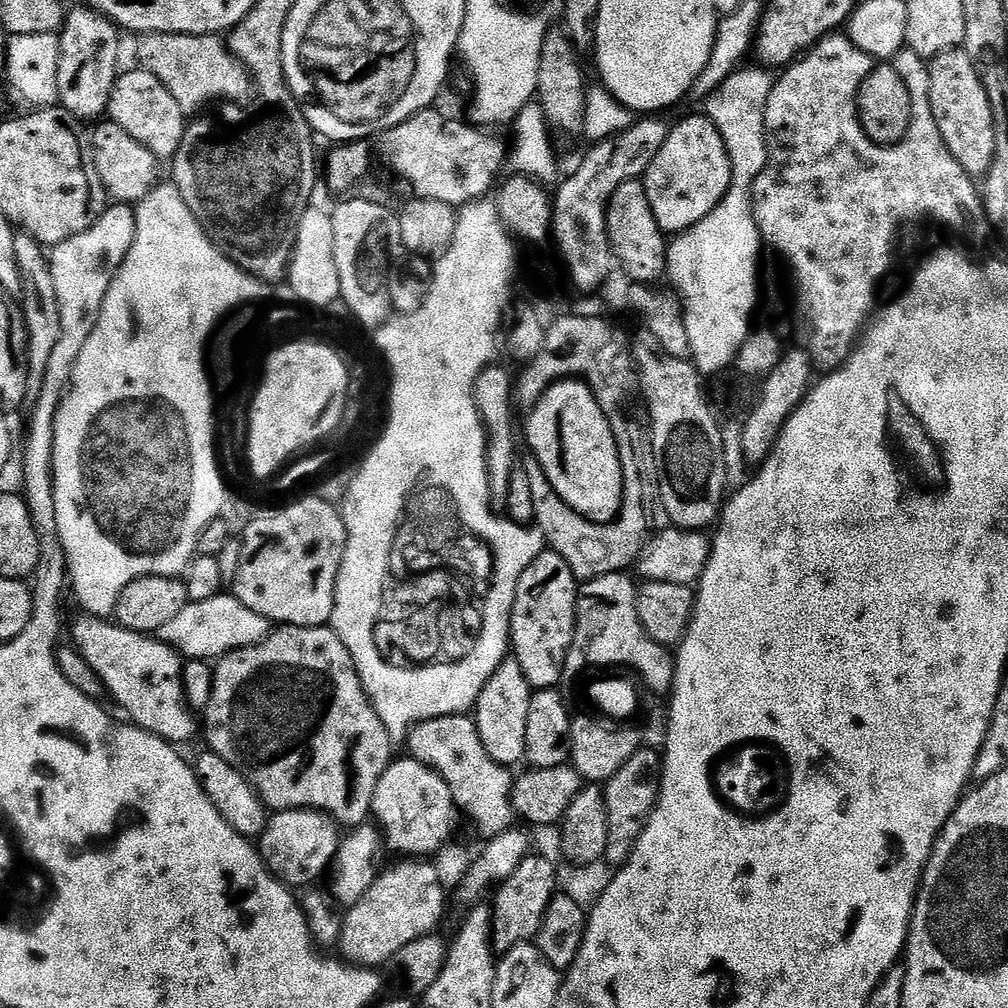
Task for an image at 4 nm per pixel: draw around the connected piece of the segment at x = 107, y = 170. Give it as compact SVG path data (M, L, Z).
M105 119L93 128L96 129L93 132L91 129L90 147L107 199L117 204L139 204L154 191L158 183L156 175L162 168L161 161L154 154L150 154L150 150L146 150L142 142L130 138L130 134L126 134L126 130L122 130L122 126L118 126L113 120Z

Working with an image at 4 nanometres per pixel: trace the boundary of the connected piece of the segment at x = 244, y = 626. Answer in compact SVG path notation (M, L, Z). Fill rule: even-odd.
M221 594L206 598L206 602L189 602L185 608L178 610L176 617L166 622L166 626L160 628L158 636L181 657L212 662L228 652L262 642L269 631L270 621L262 618L262 614L254 614L250 606L242 606L234 594Z

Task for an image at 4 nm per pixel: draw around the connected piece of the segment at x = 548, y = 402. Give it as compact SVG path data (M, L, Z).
M560 378L545 388L527 413L527 451L536 456L550 485L582 518L595 524L615 520L624 497L618 442L602 406L580 378Z

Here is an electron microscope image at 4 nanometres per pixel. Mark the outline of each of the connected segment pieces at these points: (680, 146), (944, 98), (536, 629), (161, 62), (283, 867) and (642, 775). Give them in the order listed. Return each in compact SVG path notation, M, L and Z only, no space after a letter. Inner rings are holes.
M699 115L686 117L669 131L666 142L642 177L654 218L658 218L658 226L666 234L679 234L702 222L719 206L732 184L732 167L722 134L718 134L707 115Z
M963 50L942 52L931 57L928 68L928 93L929 108L934 116L934 122L938 128L938 134L954 158L958 166L962 166L973 178L983 178L988 175L988 168L994 158L994 118L990 110L990 100L986 98L986 90L976 74L974 66L970 66L970 58L966 58Z
M545 550L530 566L526 566L526 574L518 582L518 594L514 594L514 610L512 611L512 638L510 652L526 676L526 682L533 690L556 688L564 680L564 663L566 654L572 645L576 629L576 597L578 581L570 570L566 558L558 553Z
M145 33L136 44L139 67L154 74L186 114L196 114L199 108L207 106L211 100L220 102L240 102L250 92L250 73L244 63L228 49L227 43L219 35L191 36L190 34Z
M299 808L285 812L272 812L268 825L258 838L258 851L277 880L300 890L312 886L320 875L327 873L332 866L332 859L342 839L341 825L328 817L325 812L315 812L312 808Z
M648 746L641 747L640 751L614 774L603 785L604 801L606 802L606 814L610 826L610 838L606 838L606 854L604 860L607 863L623 866L628 856L636 847L636 839L642 834L645 822L656 805L656 799L660 793L660 766L662 756L659 751L651 752Z

